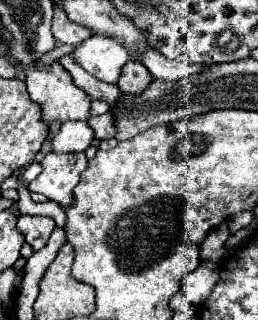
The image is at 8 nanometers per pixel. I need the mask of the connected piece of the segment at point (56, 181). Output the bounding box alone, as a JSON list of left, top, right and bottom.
[28,150,86,206]

